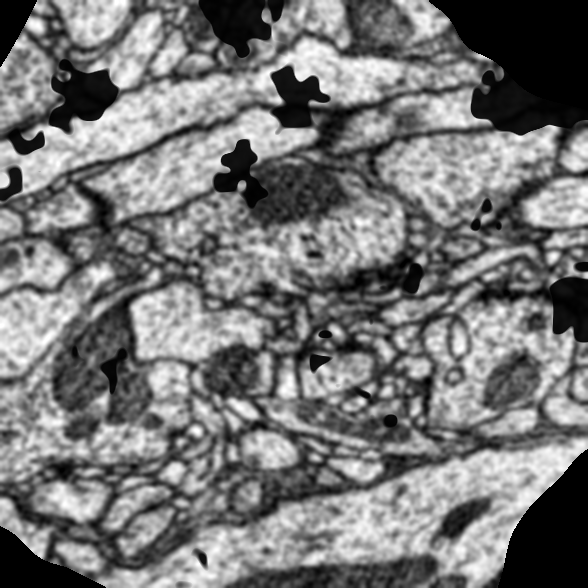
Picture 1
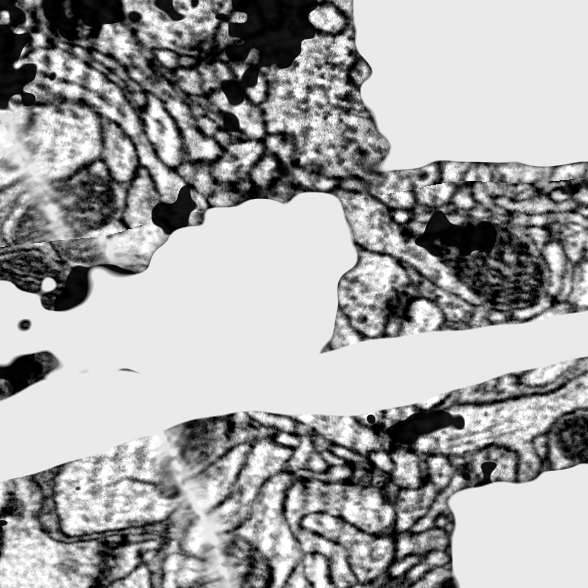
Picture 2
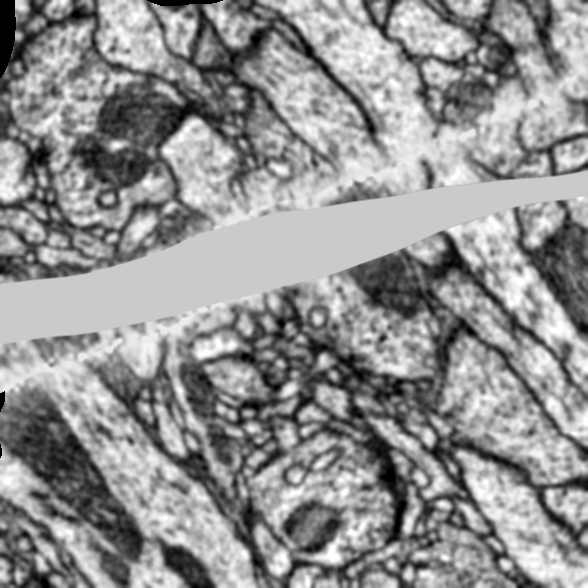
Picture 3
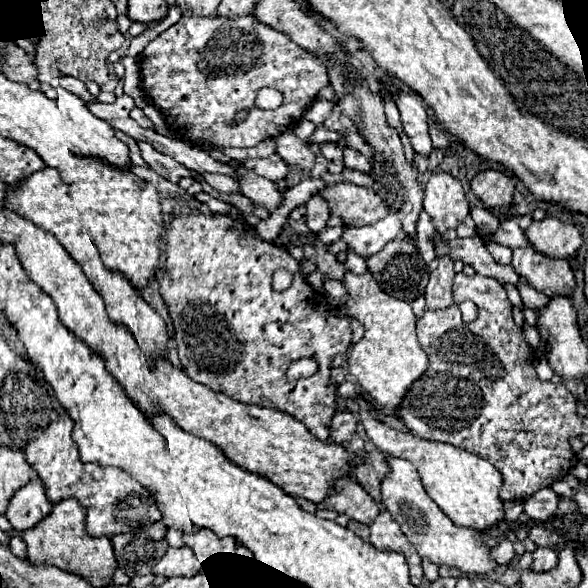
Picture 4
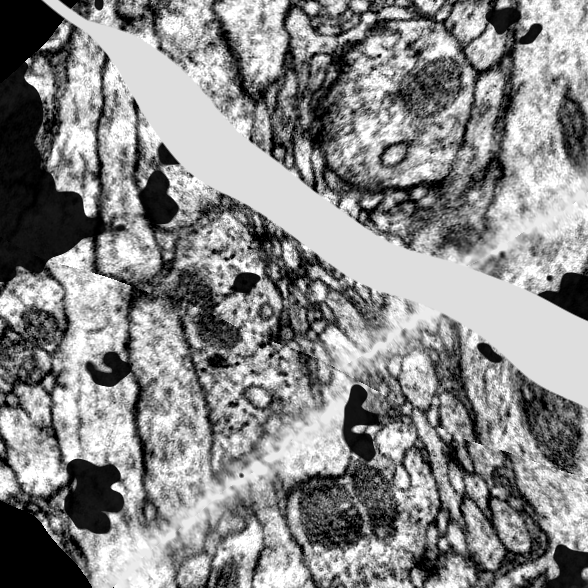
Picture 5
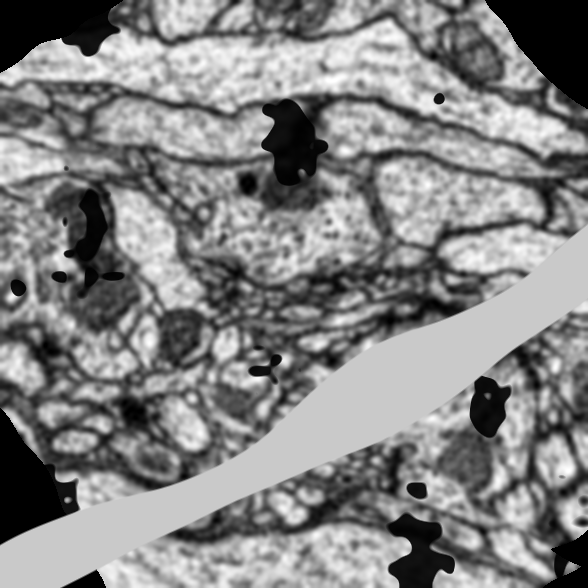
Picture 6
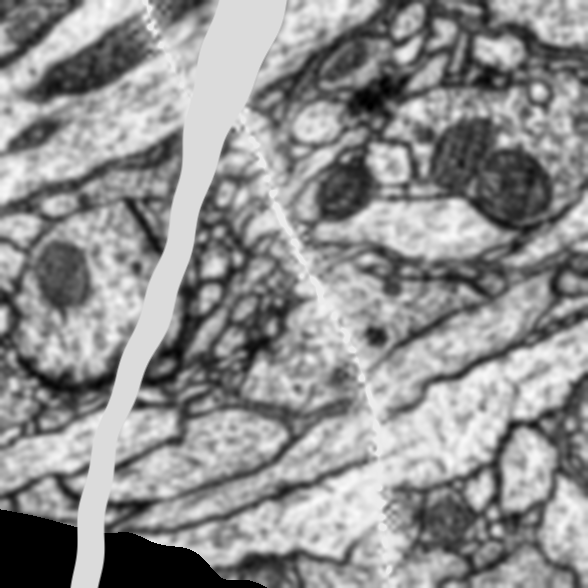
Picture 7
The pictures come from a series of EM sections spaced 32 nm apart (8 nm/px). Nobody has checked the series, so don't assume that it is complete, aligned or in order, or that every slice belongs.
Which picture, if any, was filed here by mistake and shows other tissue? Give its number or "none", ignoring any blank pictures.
2

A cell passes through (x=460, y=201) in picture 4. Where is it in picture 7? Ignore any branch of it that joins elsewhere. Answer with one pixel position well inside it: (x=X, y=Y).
(x=320, y=122)

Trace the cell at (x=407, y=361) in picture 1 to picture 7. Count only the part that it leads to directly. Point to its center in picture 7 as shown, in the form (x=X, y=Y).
(x=216, y=264)

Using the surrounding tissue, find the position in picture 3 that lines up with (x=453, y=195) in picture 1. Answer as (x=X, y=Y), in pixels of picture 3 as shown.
(x=474, y=414)

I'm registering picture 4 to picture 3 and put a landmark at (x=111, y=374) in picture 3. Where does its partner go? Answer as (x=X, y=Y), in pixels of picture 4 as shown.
(x=470, y=163)

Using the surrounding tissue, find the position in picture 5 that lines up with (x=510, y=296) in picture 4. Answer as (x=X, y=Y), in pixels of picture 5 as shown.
(x=440, y=511)

